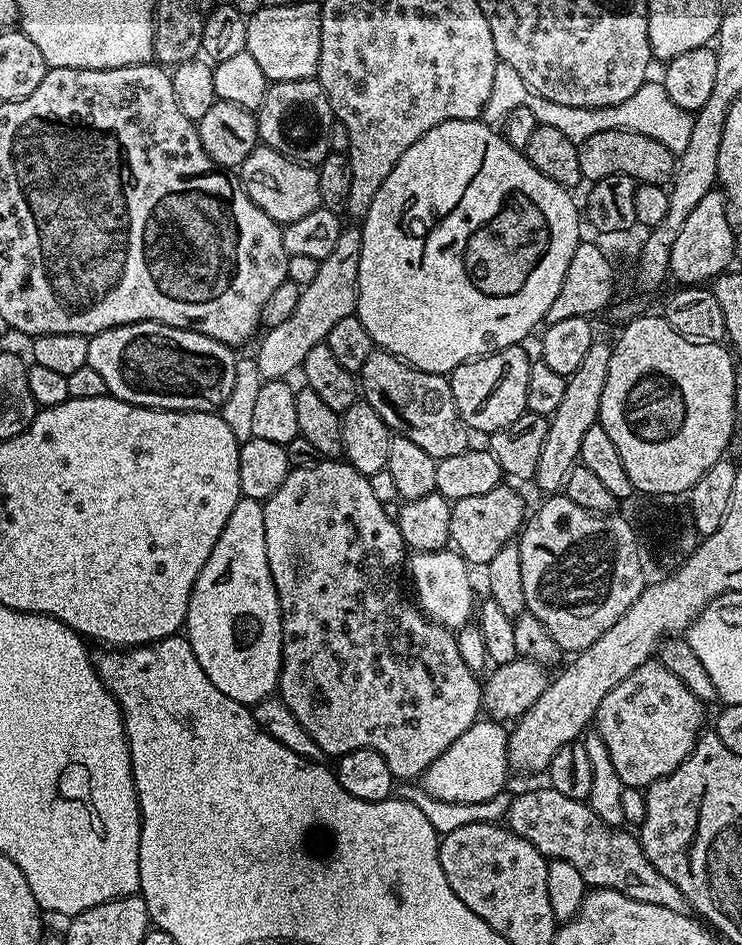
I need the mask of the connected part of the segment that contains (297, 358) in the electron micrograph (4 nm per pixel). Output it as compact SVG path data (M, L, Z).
M341 227L334 254L326 254L326 258L320 261L318 274L314 274L314 282L301 287L298 306L294 306L290 318L286 318L282 326L267 329L259 337L260 345L257 346L256 352L254 351L254 359L265 380L283 380L291 377L291 372L295 368L297 371L303 365L306 354L310 354L314 346L327 341L331 328L342 318L355 313L358 262L361 254L360 228Z

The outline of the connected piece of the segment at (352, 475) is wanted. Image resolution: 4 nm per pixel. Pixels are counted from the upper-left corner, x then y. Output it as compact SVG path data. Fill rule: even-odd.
M321 458L310 466L292 468L286 482L282 482L278 490L274 490L269 500L263 501L263 506L266 562L270 562L270 574L274 578L282 614L282 662L278 685L280 699L284 701L290 714L294 714L294 718L302 722L302 730L306 730L306 734L310 734L310 738L318 742L325 757L339 758L359 748L369 748L386 758L386 766L390 766L397 781L412 782L423 777L430 762L434 762L434 758L438 758L438 754L442 754L442 750L446 750L450 742L455 742L464 731L470 730L470 726L481 715L482 684L477 673L462 662L453 629L443 628L441 624L428 619L409 597L409 601L404 597L404 592L400 589L400 572L402 576L402 569L406 564L406 545L395 519L386 505L374 498L374 490L370 490L368 477L340 458Z

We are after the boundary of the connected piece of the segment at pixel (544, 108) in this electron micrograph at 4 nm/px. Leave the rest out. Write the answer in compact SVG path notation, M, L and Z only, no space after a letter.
M497 63L494 74L494 90L484 107L483 123L489 126L499 125L517 106L526 106L534 114L537 124L549 124L554 130L562 130L570 142L578 146L586 138L594 138L594 134L602 134L602 130L626 130L634 134L646 134L646 138L654 138L654 142L662 142L666 150L674 154L686 150L690 139L690 130L694 126L693 113L682 110L666 94L663 83L646 82L626 98L626 102L618 102L614 106L598 106L597 108L583 108L582 106L561 106L559 102L550 102L530 90L518 70L509 64Z

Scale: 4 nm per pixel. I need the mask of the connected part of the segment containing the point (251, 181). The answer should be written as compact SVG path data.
M257 146L251 154L238 166L238 183L244 193L266 215L283 226L290 222L298 222L298 218L306 218L310 210L321 207L318 194L318 174L316 168L300 164L297 160L278 154L278 150Z

